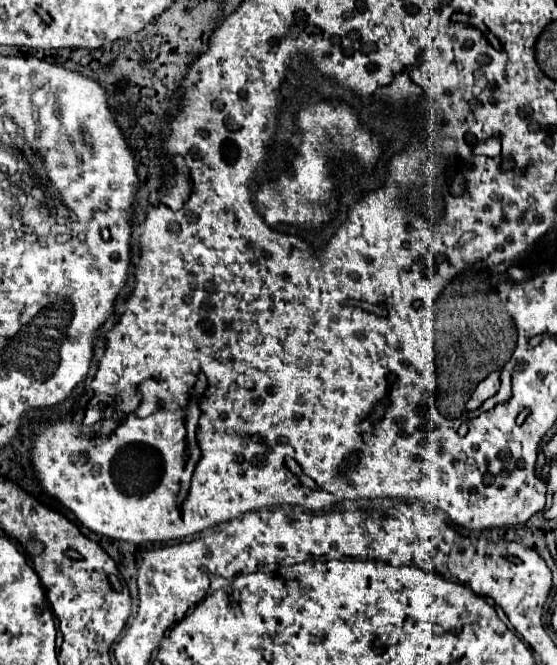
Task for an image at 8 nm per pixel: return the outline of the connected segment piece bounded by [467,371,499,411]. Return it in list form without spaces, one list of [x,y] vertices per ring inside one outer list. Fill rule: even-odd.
[[[499,371],[491,373],[487,379],[483,379],[483,383],[479,383],[479,387],[471,393],[471,403],[467,403],[467,411],[479,409],[485,399],[489,399],[489,397],[493,397],[497,393],[497,389],[499,389],[497,377],[499,377]]]

